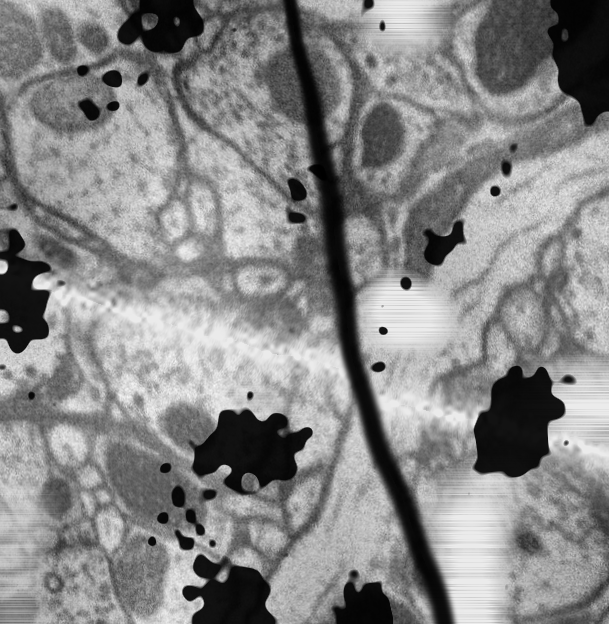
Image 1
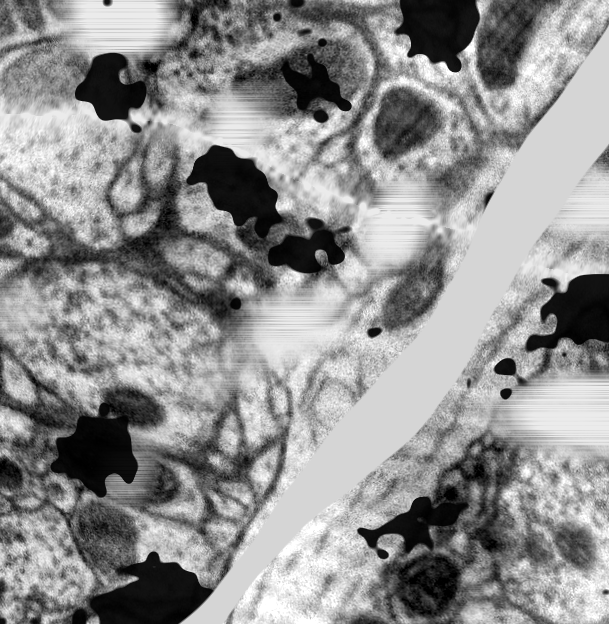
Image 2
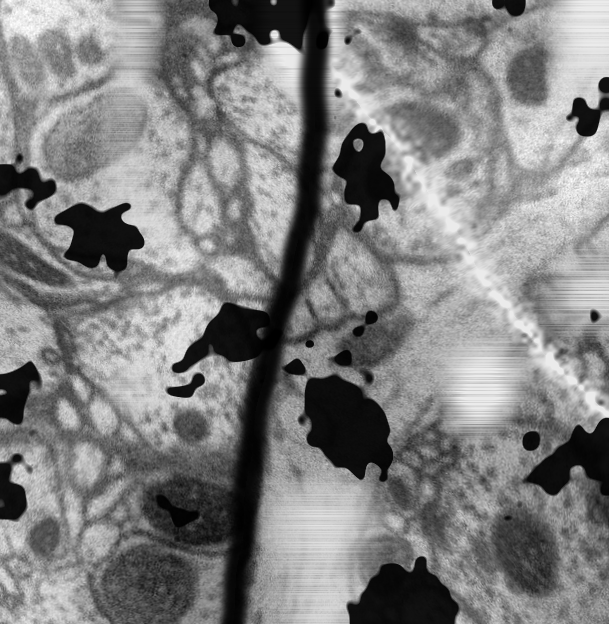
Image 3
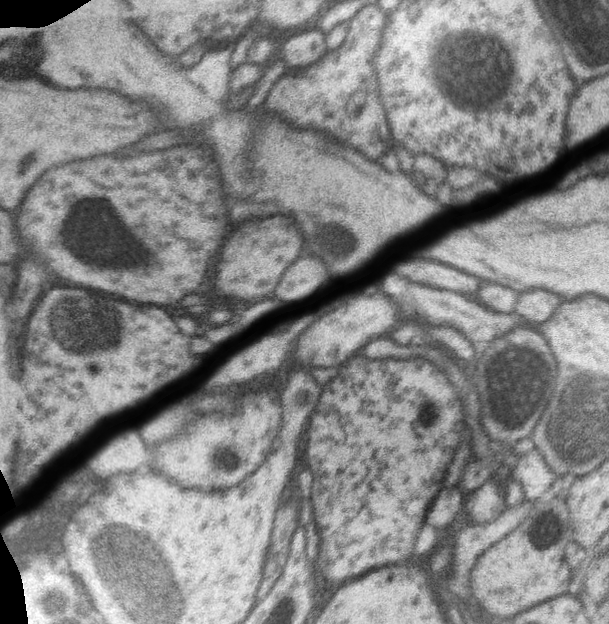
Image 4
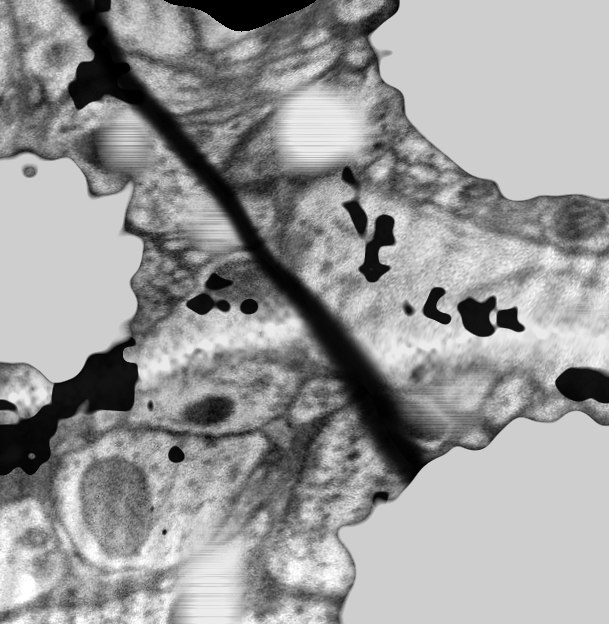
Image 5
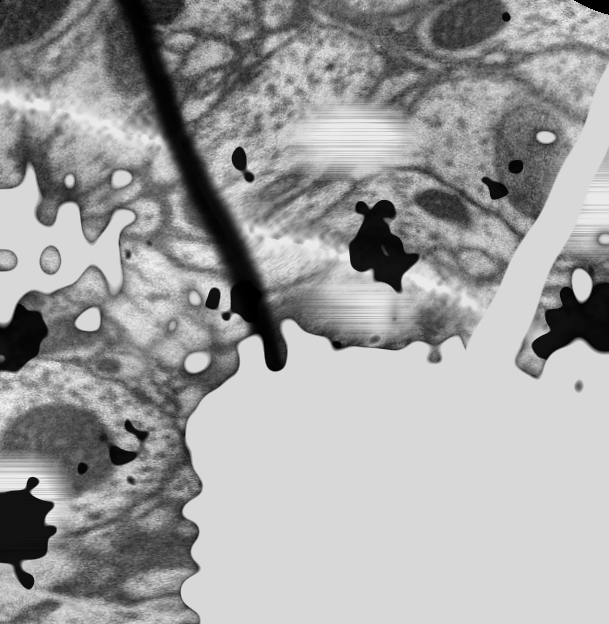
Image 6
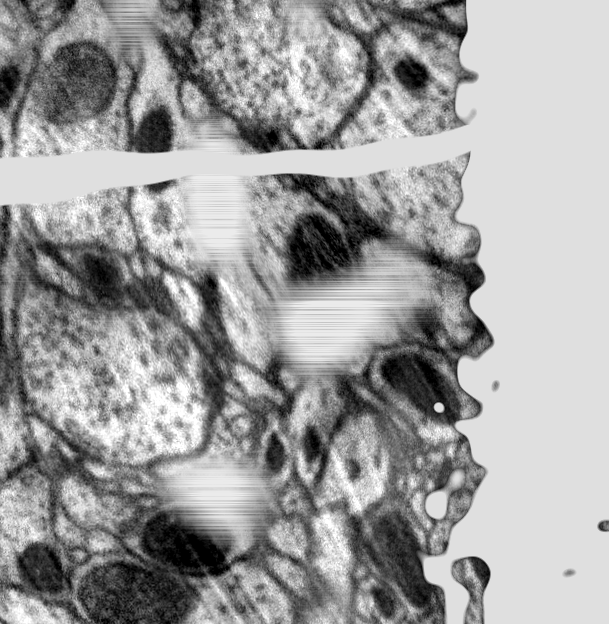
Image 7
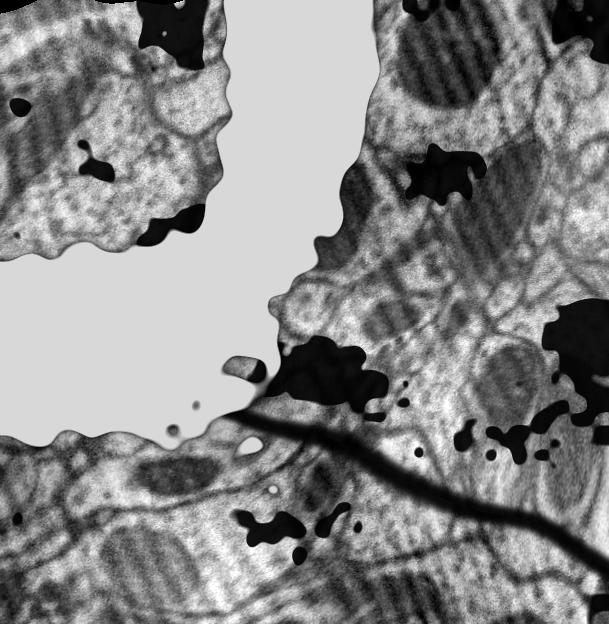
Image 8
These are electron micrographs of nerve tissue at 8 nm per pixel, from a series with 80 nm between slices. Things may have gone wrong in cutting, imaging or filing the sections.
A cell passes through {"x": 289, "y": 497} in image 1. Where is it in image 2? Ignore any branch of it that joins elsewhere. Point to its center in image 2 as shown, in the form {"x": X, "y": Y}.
{"x": 263, "y": 469}

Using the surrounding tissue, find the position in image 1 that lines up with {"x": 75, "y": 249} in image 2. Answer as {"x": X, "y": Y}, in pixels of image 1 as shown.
{"x": 136, "y": 272}

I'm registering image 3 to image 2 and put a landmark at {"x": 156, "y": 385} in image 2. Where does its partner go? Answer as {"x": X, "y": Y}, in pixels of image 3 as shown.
{"x": 210, "y": 400}

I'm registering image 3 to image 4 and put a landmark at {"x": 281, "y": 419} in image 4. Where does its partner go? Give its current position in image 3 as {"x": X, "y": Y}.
{"x": 221, "y": 254}

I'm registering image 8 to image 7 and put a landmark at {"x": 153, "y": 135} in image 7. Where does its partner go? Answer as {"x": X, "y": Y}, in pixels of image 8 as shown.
{"x": 186, "y": 476}

